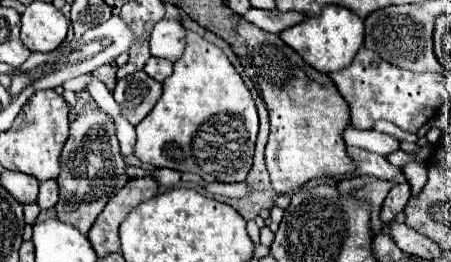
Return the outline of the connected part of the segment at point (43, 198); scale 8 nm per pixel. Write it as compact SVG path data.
M54 179L40 183L40 193L38 193L38 205L40 209L50 209L58 201L58 185Z

